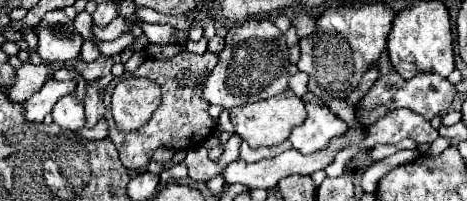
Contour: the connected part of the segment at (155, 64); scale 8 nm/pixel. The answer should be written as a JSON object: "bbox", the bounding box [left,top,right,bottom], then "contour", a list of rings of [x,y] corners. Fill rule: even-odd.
{"bbox":[105,51,217,173],"contour":[[[183,51],[167,61],[157,61],[157,59],[147,57],[145,63],[135,73],[125,73],[121,77],[113,77],[113,81],[105,89],[105,107],[107,107],[105,119],[107,119],[107,127],[109,127],[109,139],[119,147],[121,161],[127,169],[137,169],[139,173],[143,173],[143,171],[147,171],[147,165],[151,163],[155,149],[159,149],[159,147],[167,147],[167,149],[175,149],[175,151],[193,149],[195,145],[201,145],[215,131],[215,119],[211,119],[207,113],[207,109],[209,109],[207,101],[201,99],[203,81],[207,79],[207,75],[215,67],[215,63],[217,63],[217,55],[211,51],[205,51],[203,55]],[[123,77],[125,79],[127,77],[147,77],[147,79],[153,79],[159,85],[163,85],[163,103],[153,113],[151,121],[133,133],[121,133],[121,131],[117,133],[115,121],[111,115],[111,95],[113,95],[115,85]]]}

